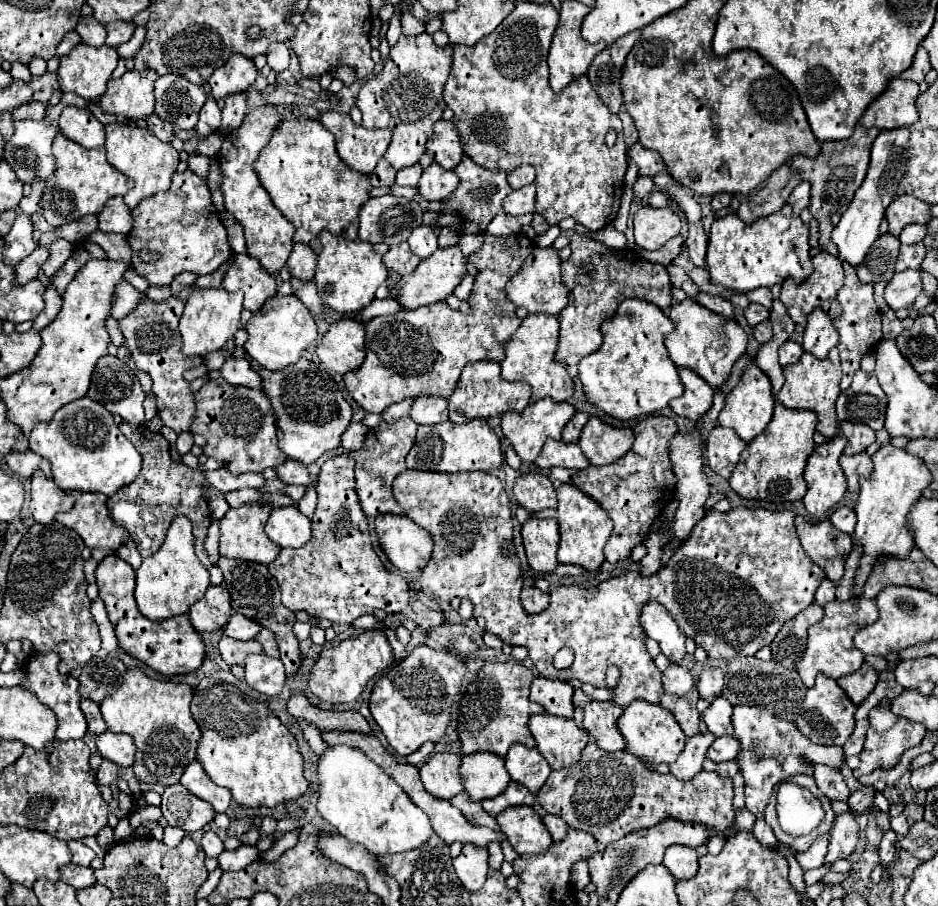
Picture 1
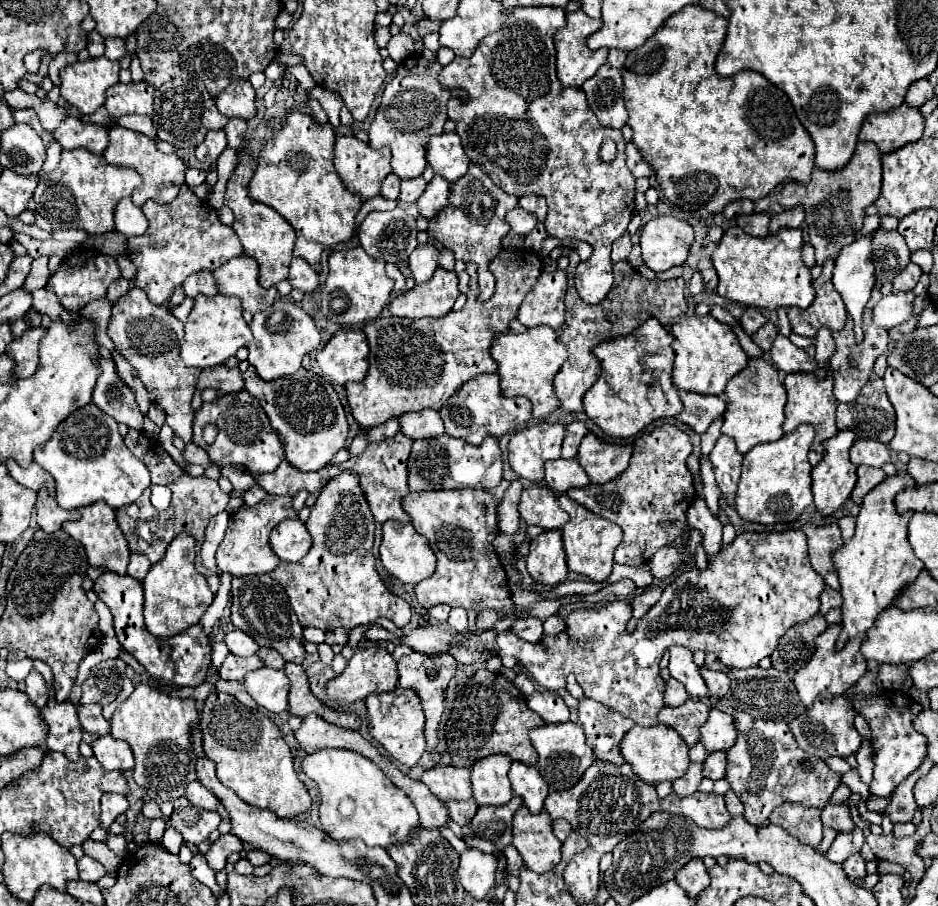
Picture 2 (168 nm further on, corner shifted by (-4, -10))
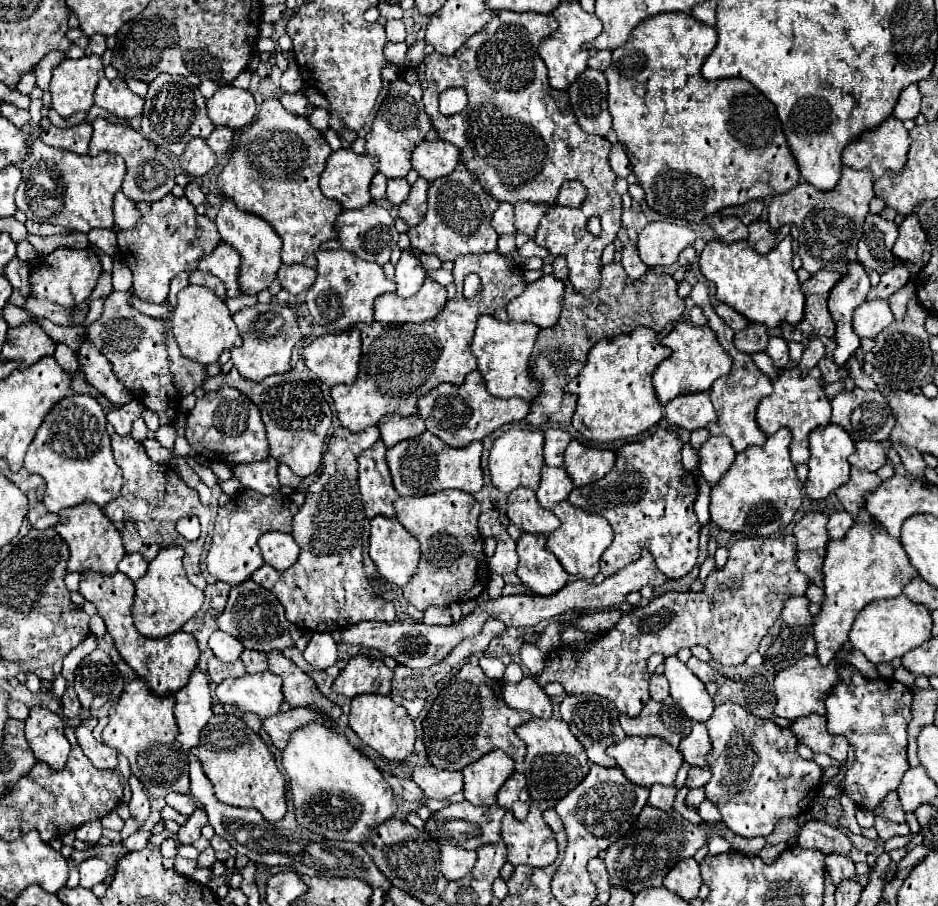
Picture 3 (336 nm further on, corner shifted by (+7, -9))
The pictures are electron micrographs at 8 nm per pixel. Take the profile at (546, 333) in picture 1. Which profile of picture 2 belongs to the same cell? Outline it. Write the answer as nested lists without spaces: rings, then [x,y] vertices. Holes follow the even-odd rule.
[[[539,325],[533,329],[527,329],[525,333],[507,333],[495,337],[491,345],[491,357],[499,363],[499,377],[501,377],[501,391],[507,397],[523,395],[533,403],[533,417],[543,419],[549,413],[557,411],[561,407],[559,397],[553,391],[553,377],[559,371],[559,367],[567,361],[567,351],[563,343],[559,343],[557,333],[547,327]]]

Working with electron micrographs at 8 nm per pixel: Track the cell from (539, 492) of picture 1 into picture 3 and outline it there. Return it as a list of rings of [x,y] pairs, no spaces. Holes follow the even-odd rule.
[[[516,488],[508,496],[506,516],[516,524],[518,530],[530,534],[548,536],[556,530],[556,526],[560,526],[560,520],[552,514],[552,510],[544,510],[538,504],[536,494],[528,488]]]

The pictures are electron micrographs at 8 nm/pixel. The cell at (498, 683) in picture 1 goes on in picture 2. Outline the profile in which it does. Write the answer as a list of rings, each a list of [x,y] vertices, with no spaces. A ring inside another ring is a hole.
[[[479,669],[461,689],[447,721],[447,745],[455,767],[471,767],[477,759],[505,753],[525,765],[537,763],[537,751],[529,741],[529,731],[545,721],[527,707],[525,695],[499,673]]]

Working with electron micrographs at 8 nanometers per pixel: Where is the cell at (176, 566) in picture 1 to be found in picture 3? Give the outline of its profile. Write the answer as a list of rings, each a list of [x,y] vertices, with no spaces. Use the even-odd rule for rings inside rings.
[[[170,546],[160,550],[160,554],[148,566],[148,574],[136,582],[132,616],[142,636],[148,636],[148,638],[170,636],[178,632],[202,608],[204,592],[188,582],[182,566],[182,556],[184,556],[184,550],[180,546]]]

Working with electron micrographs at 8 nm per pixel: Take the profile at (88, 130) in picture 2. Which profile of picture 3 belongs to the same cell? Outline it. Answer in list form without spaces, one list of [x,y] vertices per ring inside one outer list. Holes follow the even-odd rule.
[[[82,122],[70,128],[56,128],[50,126],[48,130],[42,132],[42,142],[52,146],[52,148],[62,148],[62,150],[70,150],[76,154],[86,154],[88,152],[88,142],[92,138],[92,126]]]

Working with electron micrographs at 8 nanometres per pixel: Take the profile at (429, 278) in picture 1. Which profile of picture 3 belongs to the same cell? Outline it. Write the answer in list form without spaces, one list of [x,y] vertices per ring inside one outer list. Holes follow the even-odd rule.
[[[426,278],[418,294],[400,298],[396,294],[382,294],[374,302],[374,320],[380,324],[426,322],[436,318],[446,304],[446,288]]]

